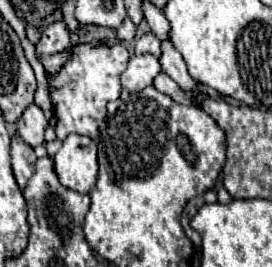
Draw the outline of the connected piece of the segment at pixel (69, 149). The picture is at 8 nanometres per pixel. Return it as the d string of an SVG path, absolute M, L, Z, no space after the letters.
M69 135L53 157L59 183L77 193L91 193L97 183L97 145L83 135Z

